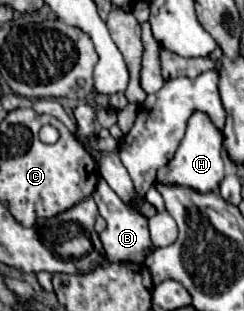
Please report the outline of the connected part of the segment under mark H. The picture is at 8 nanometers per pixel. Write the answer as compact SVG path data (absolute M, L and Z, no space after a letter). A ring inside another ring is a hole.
M196 110L188 118L186 134L174 154L174 158L158 170L158 182L186 184L198 192L212 192L224 178L224 154L222 154L222 132L214 126L208 114Z

